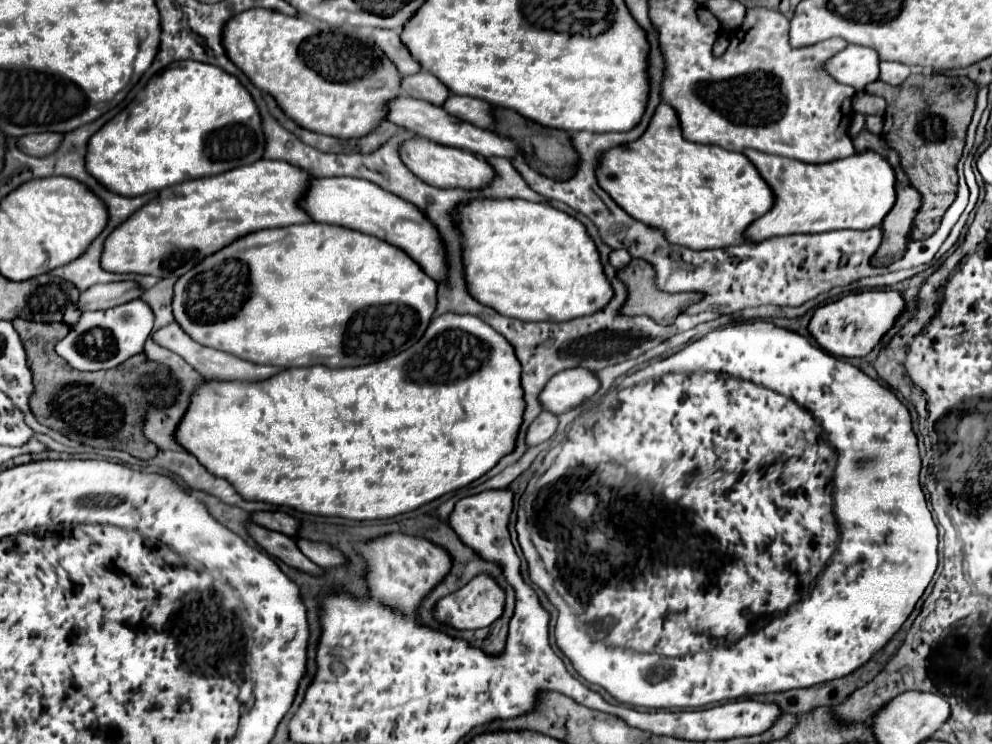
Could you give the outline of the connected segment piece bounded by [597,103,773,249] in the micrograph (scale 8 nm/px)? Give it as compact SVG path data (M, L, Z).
M661 103L655 109L649 127L637 141L613 147L601 155L597 167L597 183L633 219L663 231L669 243L677 243L689 249L719 249L743 243L743 233L749 223L765 215L773 205L771 187L761 179L755 165L743 153L685 141L681 137L679 119L673 107L667 103Z

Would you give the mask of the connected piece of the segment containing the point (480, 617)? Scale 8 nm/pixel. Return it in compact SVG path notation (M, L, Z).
M477 575L463 589L439 599L435 609L433 609L433 617L435 617L435 621L439 621L443 625L449 625L453 629L459 629L459 631L463 631L463 629L481 629L481 627L487 627L495 619L501 617L503 605L505 605L503 589L491 577Z

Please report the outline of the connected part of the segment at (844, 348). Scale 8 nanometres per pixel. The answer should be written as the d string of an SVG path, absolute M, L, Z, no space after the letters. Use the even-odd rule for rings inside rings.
M897 291L851 293L839 301L817 307L809 323L809 333L825 351L837 357L865 357L893 327L897 315L903 311L903 305L905 303Z

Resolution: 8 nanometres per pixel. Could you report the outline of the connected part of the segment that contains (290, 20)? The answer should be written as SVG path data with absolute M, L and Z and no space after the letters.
M253 7L249 11L237 13L229 19L229 23L223 25L223 47L229 59L241 67L245 75L249 75L249 81L257 89L275 97L277 105L289 119L315 133L331 135L337 139L363 137L371 133L371 129L375 129L381 121L385 121L381 111L385 99L399 95L397 83L401 81L401 75L397 75L393 63L389 63L373 39L369 39L367 29L355 29L349 25L333 27L327 23L305 21L299 17L281 15L277 11Z

